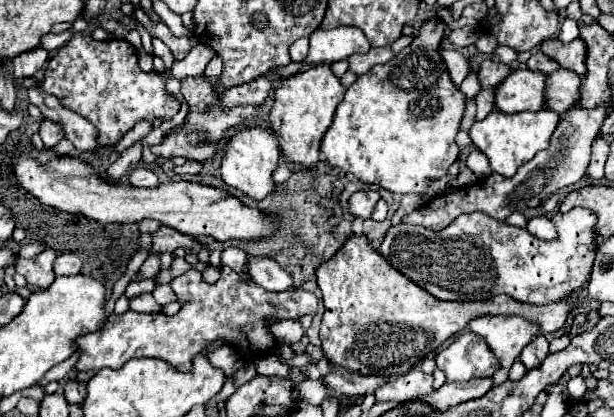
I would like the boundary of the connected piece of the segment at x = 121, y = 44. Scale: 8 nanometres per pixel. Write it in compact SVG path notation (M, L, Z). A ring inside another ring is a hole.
M74 35L56 55L48 59L44 79L28 79L28 83L24 79L24 85L30 87L38 83L42 91L58 97L62 105L98 127L100 145L112 147L136 125L136 121L154 121L156 117L166 121L178 113L180 103L166 91L166 79L168 73L144 73L138 67L136 49L124 39L96 41L90 35Z

